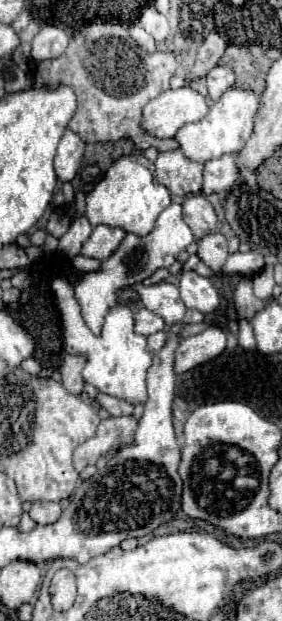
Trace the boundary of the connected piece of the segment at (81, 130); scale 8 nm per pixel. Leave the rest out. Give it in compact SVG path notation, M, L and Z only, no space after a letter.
M140 20L130 24L119 21L90 23L74 35L62 57L54 61L40 61L38 71L44 85L66 83L78 93L78 113L72 117L68 129L72 129L82 141L116 143L130 139L140 151L146 151L148 147L156 147L160 153L174 151L180 147L176 139L158 139L142 127L142 109L160 93L186 86L191 69L186 73L180 67L176 53L170 53L166 39L155 41L156 53L146 53L138 45L134 29L142 29L146 35L149 34L148 37L152 37Z

